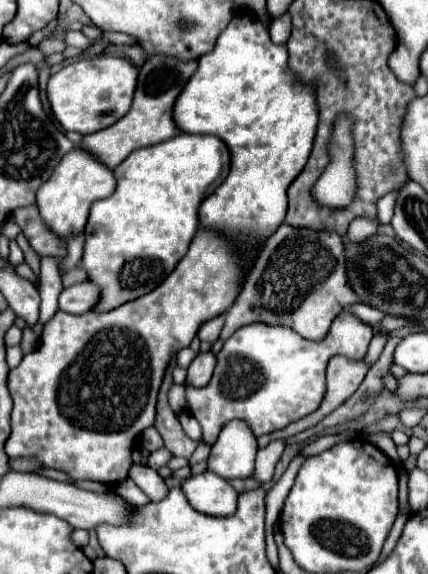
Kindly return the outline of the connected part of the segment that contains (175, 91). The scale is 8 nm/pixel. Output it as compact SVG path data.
M177 57L147 59L147 63L139 71L137 91L129 113L123 119L119 119L115 125L107 127L105 131L85 135L81 147L95 153L95 157L99 157L107 167L115 169L131 151L175 137L181 131L173 121L173 105L195 71L197 71L197 61L177 61Z

